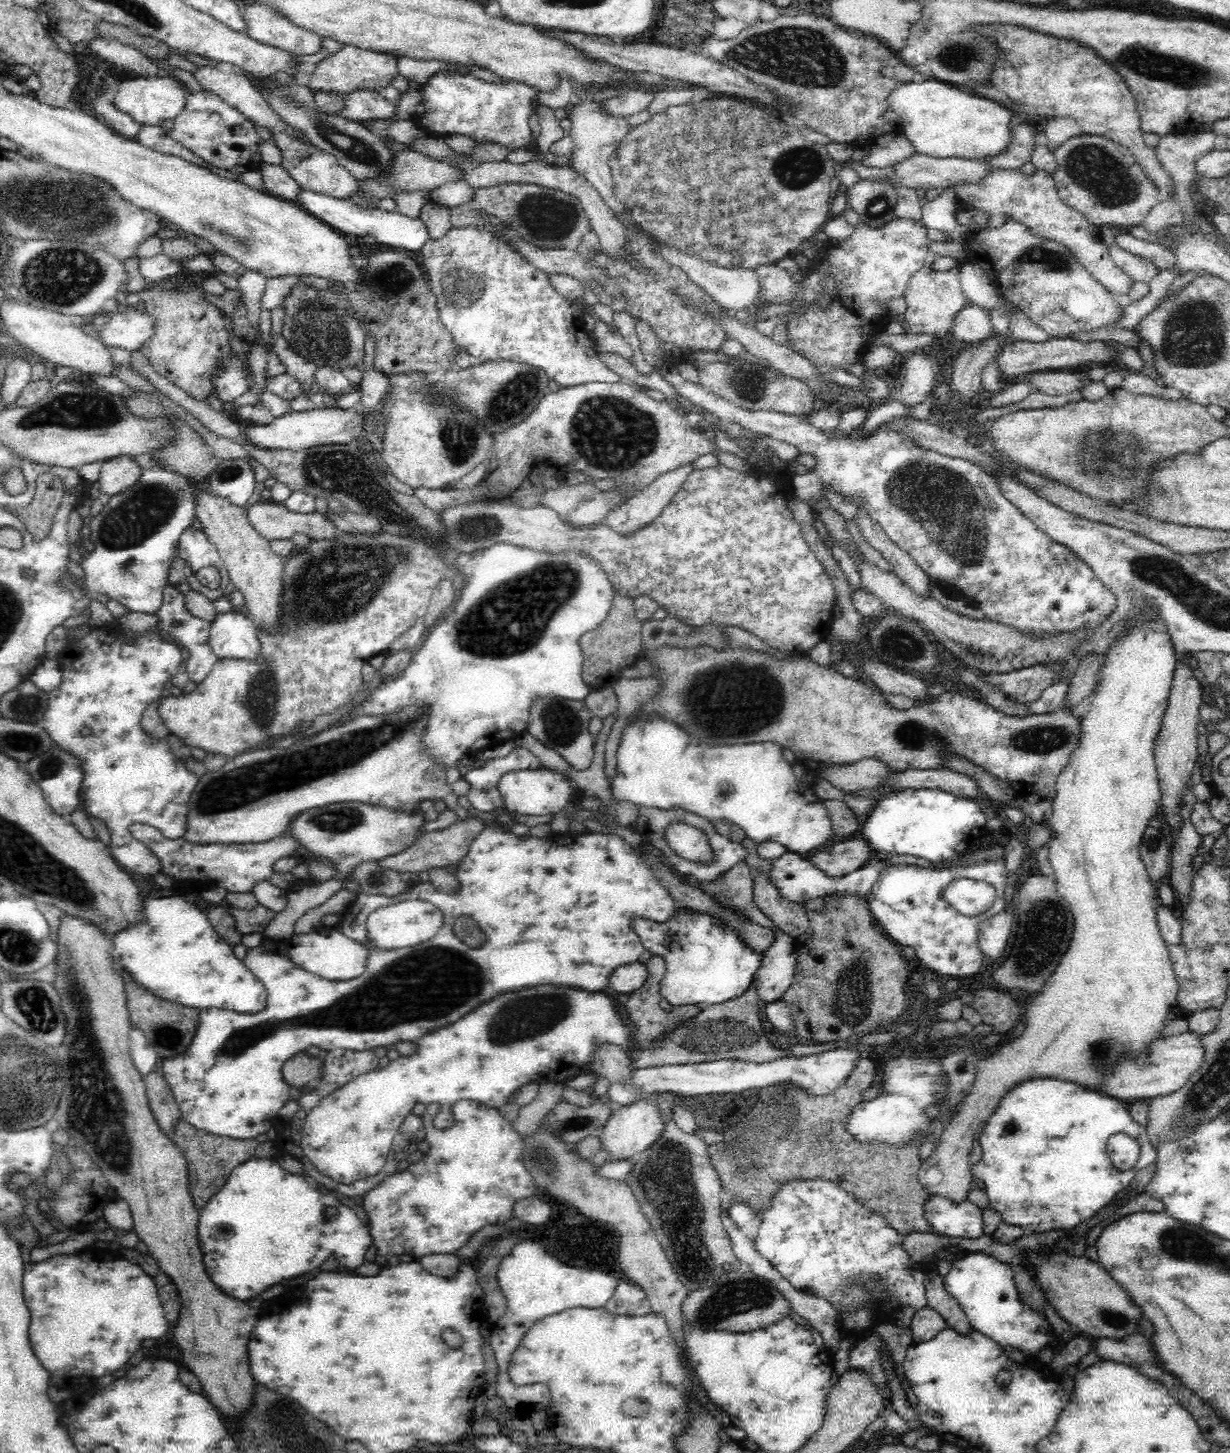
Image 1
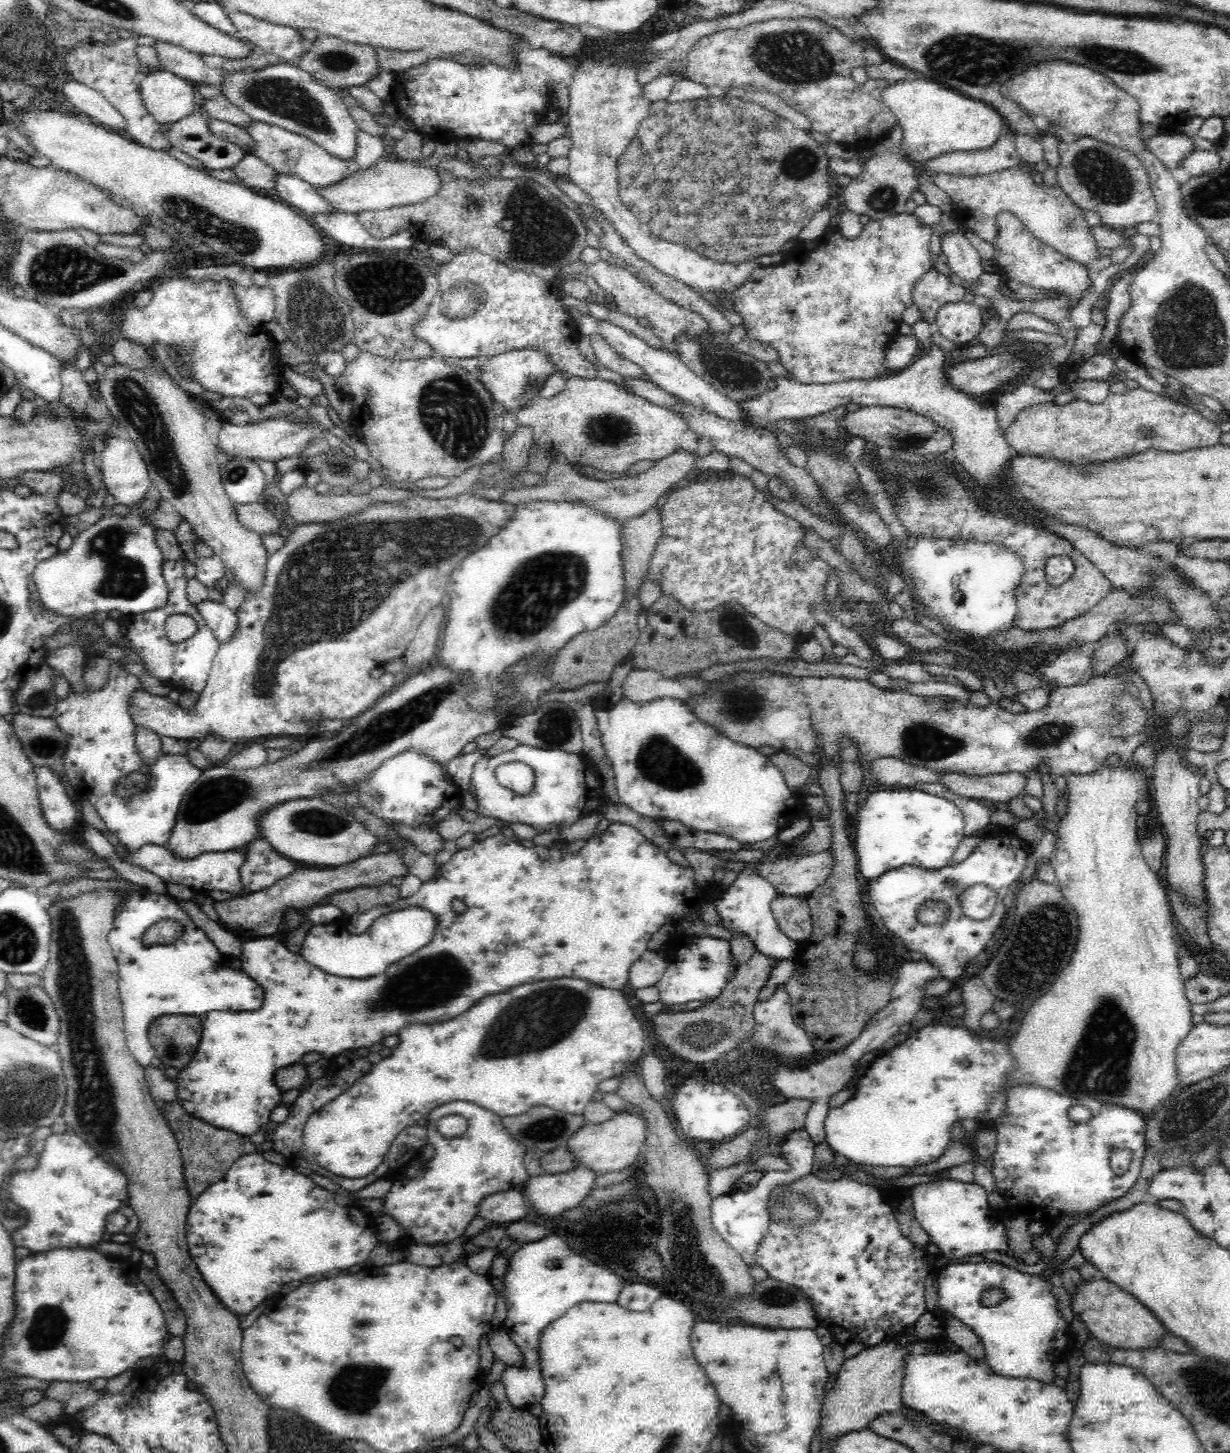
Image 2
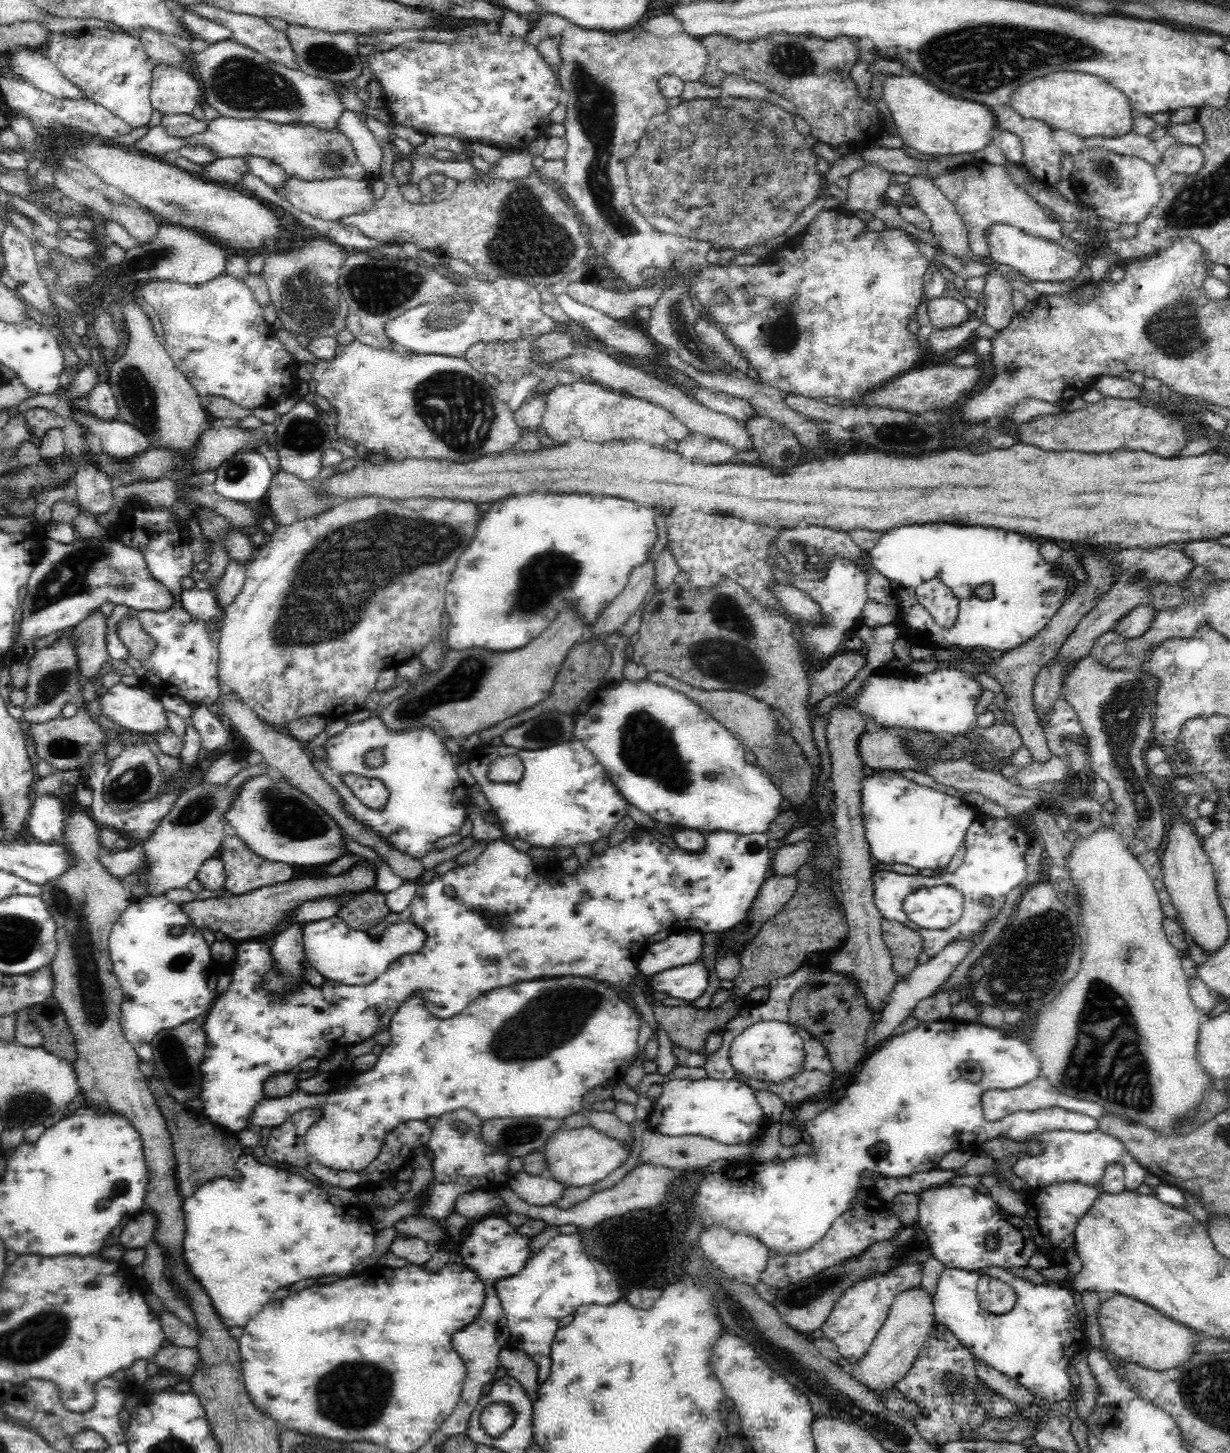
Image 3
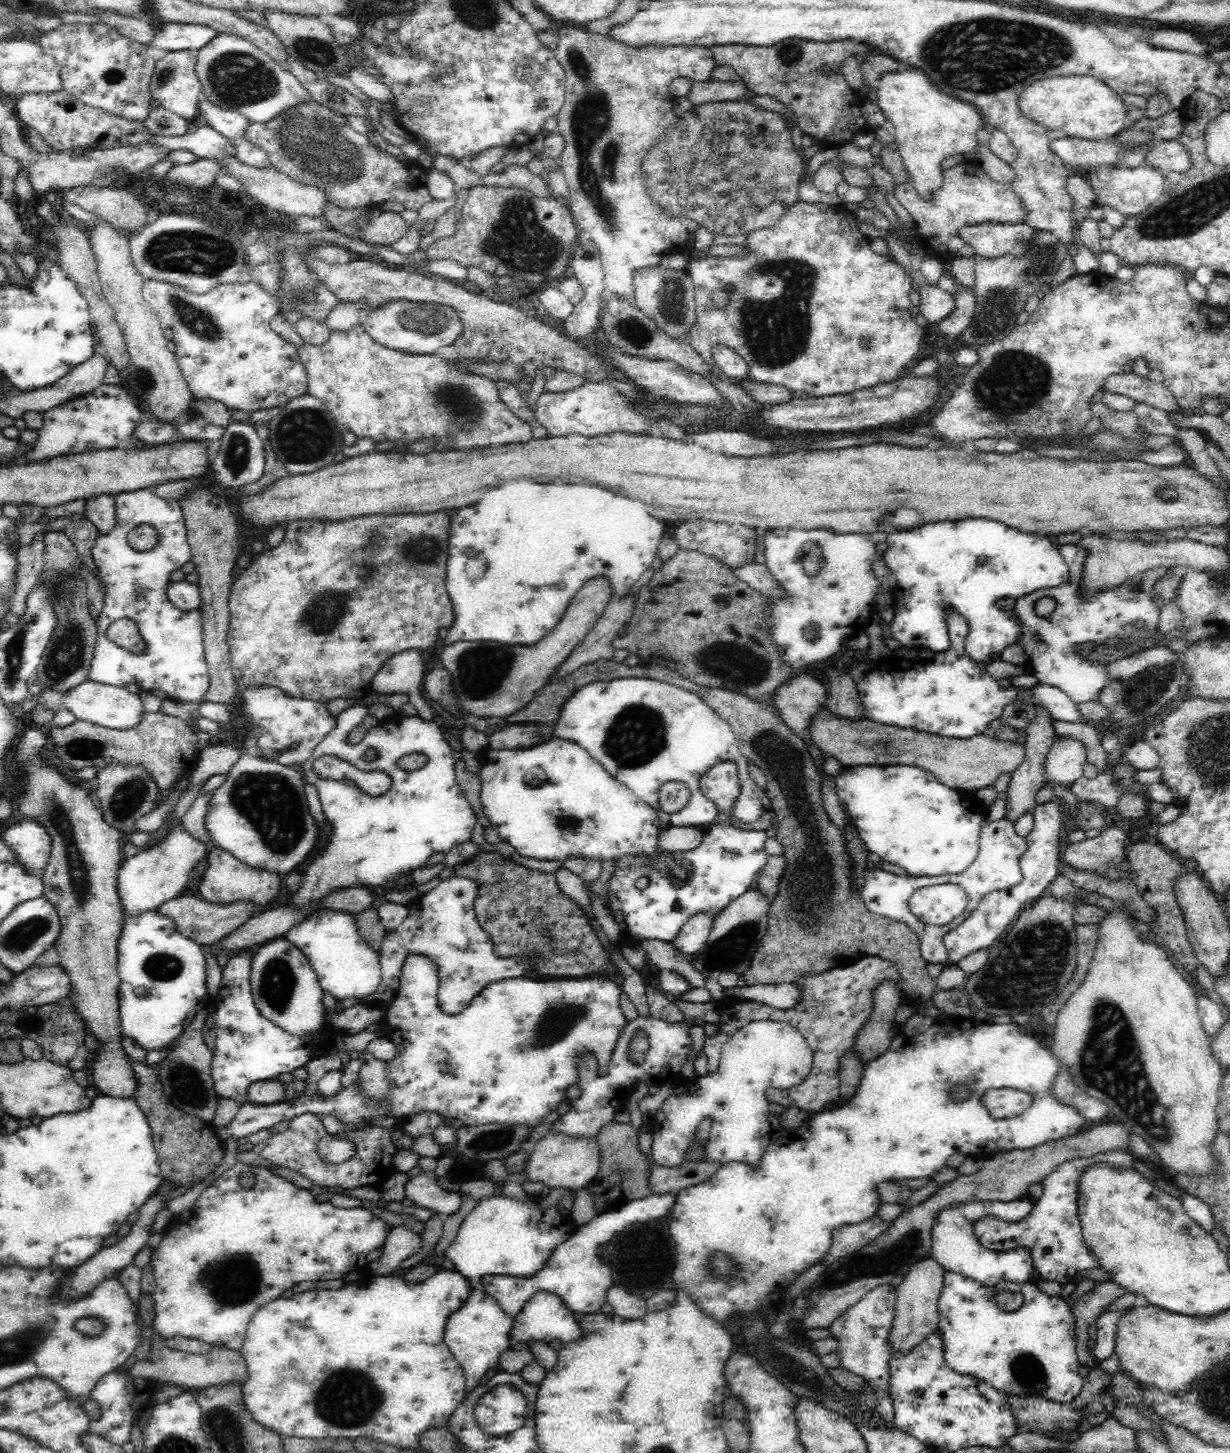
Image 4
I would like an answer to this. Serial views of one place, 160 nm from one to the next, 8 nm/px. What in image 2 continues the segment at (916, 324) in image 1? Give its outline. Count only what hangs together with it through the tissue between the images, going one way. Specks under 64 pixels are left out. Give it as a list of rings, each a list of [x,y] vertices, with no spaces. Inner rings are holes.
[[[931,268],[912,289],[913,304],[918,306],[921,318],[926,318],[934,325],[934,316],[938,309],[948,302],[963,300],[962,290],[950,283],[946,275],[936,268]]]

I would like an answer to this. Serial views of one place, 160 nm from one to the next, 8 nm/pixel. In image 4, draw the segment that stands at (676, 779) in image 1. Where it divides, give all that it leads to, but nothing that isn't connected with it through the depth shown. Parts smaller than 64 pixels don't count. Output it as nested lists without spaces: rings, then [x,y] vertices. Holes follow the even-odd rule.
[[[618,678],[612,682],[591,682],[582,686],[578,692],[574,692],[568,698],[564,708],[560,710],[556,724],[552,725],[554,736],[572,740],[580,744],[592,758],[596,758],[618,782],[628,786],[632,794],[638,796],[638,800],[658,812],[658,817],[664,826],[701,827],[710,825],[719,816],[718,808],[711,799],[704,797],[700,786],[700,776],[706,774],[715,764],[724,761],[732,761],[737,764],[740,783],[740,794],[733,807],[733,817],[744,823],[754,824],[762,815],[771,811],[771,798],[767,791],[758,787],[748,775],[749,760],[739,751],[739,742],[736,740],[733,728],[726,724],[723,718],[714,714],[697,694],[686,692],[682,688],[670,686],[666,682],[648,680],[648,678]],[[678,780],[690,787],[690,804],[684,807],[682,812],[664,814],[658,807],[658,788],[664,782]]]

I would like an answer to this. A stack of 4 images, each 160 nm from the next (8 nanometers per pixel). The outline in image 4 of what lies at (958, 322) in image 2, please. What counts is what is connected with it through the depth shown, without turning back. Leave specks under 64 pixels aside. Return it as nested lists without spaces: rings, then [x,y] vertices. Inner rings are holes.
[[[937,284],[917,285],[915,299],[919,304],[919,312],[922,313],[929,323],[943,321],[952,310],[955,309],[954,297],[948,291],[944,291]]]

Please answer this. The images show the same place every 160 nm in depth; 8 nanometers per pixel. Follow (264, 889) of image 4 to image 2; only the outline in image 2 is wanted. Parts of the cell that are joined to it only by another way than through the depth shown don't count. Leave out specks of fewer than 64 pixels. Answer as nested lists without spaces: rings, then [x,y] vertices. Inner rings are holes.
[[[260,837],[248,842],[239,848],[239,851],[244,853],[244,860],[239,867],[241,886],[251,893],[273,886],[300,867],[292,859],[276,853],[272,846]]]

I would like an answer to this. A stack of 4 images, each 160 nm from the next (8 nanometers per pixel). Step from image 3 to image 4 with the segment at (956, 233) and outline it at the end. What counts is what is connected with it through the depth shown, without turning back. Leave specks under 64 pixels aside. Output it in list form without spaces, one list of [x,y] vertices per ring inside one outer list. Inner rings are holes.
[[[921,70],[884,73],[875,90],[877,105],[895,134],[896,152],[908,169],[918,194],[928,200],[943,182],[941,162],[953,154],[976,148],[976,131],[983,126],[983,116],[970,103],[942,94]]]

